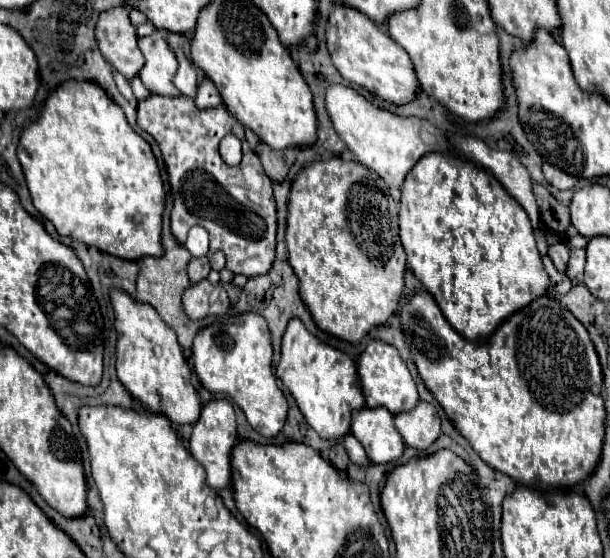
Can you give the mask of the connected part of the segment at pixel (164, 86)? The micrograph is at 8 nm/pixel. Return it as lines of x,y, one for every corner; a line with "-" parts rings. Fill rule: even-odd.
154,31
148,37
138,41
138,47
144,55
144,67
138,71
138,77
156,95
180,95
174,87
174,75
178,69
178,61
172,49
166,43
166,35
162,31

